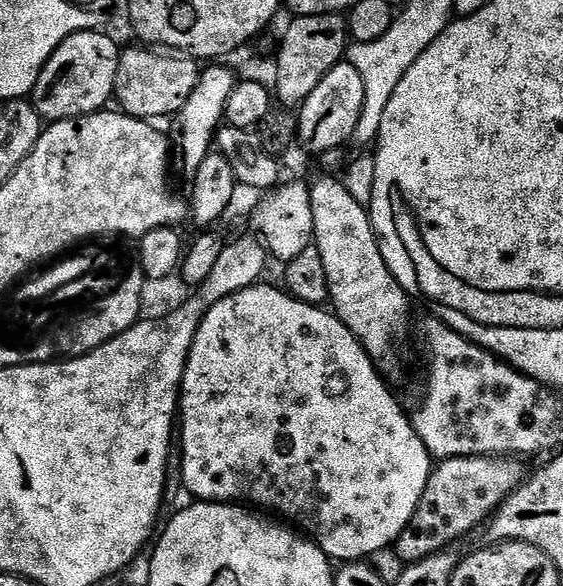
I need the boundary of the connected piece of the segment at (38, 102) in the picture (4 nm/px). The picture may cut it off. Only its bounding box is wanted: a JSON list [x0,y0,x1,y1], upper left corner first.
[31,30,121,122]

